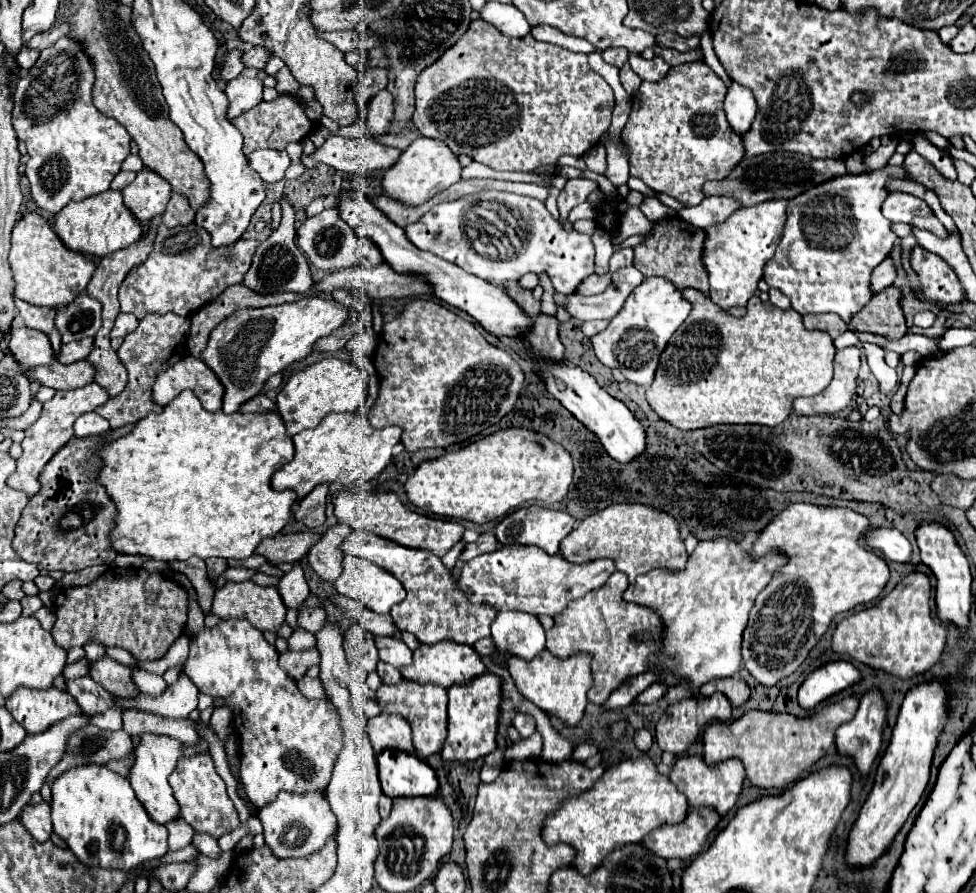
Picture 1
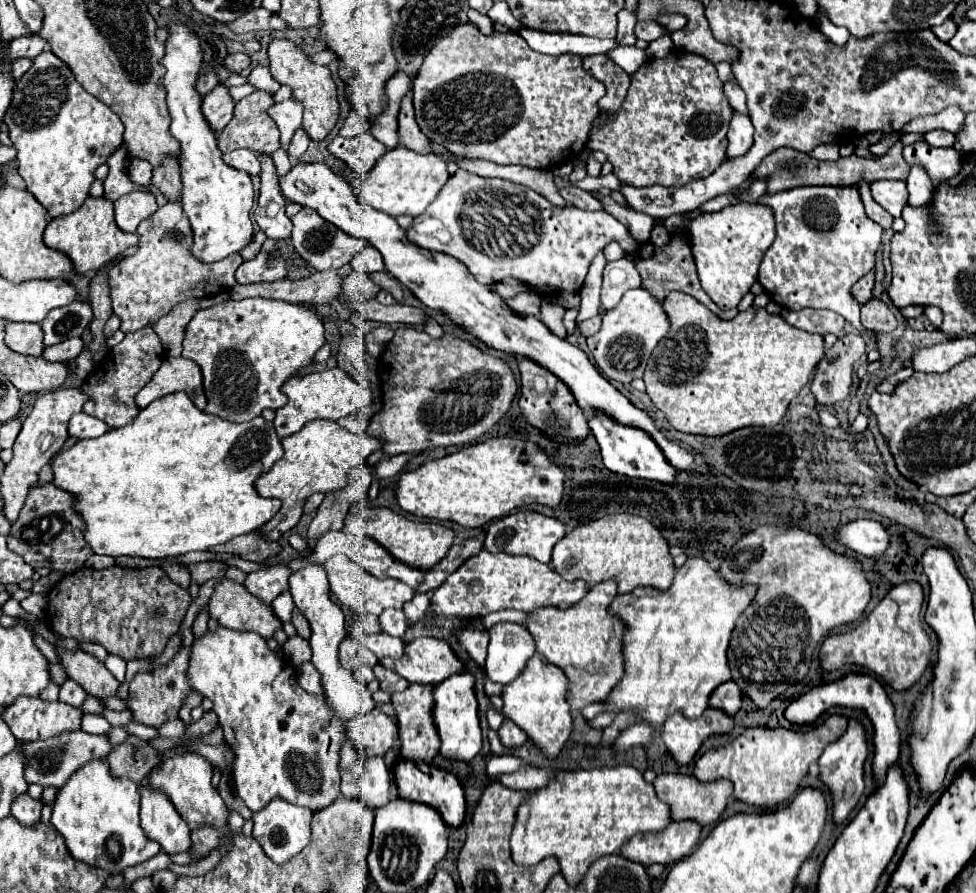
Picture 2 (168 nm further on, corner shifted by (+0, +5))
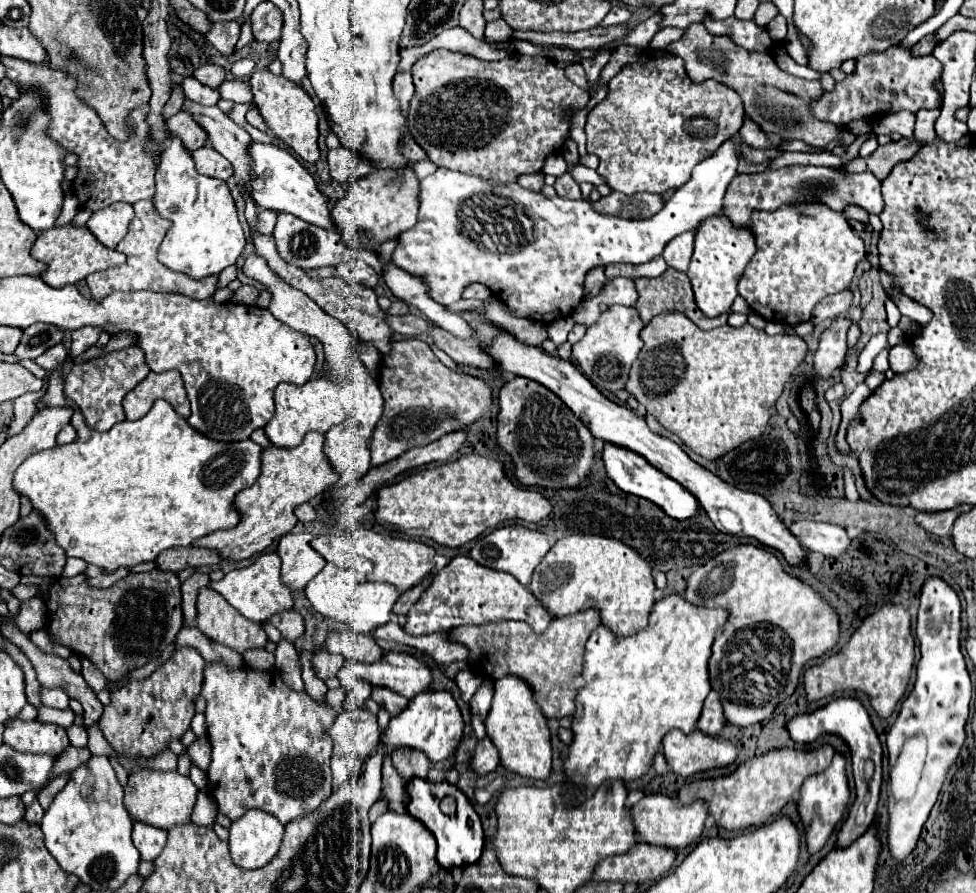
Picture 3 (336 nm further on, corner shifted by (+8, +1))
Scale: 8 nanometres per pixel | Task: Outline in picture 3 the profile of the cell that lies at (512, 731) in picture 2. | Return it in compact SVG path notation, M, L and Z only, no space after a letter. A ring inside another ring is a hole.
M484 737L484 739L476 745L476 751L474 751L474 757L472 757L470 767L472 767L476 773L484 775L484 773L494 771L498 765L500 765L498 749L496 749L496 745L490 741L490 737Z

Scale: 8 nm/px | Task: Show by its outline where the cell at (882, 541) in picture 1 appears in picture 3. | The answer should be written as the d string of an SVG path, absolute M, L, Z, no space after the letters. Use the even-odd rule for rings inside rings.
M796 521L790 531L798 537L800 545L810 551L818 551L824 557L840 557L852 547L852 539L848 537L846 529L832 523L816 523L816 521Z

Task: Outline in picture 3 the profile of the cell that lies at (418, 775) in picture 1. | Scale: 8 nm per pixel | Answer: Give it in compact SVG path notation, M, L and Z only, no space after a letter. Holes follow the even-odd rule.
M414 777L408 781L406 785L406 793L408 793L408 803L406 809L412 817L416 817L418 821L422 821L426 825L426 829L430 829L438 841L438 863L444 869L452 869L456 865L468 865L478 861L482 849L484 849L484 833L482 833L482 821L478 817L478 813L474 811L474 807L470 805L470 801L464 797L462 791L456 789L456 813L446 815L440 809L440 803L444 797L454 793L454 785L440 781L440 783L432 783L428 779L420 779Z

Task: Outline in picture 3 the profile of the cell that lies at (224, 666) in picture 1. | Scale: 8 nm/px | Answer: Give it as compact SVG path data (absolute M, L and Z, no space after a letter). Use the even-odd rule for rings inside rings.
M208 661L204 667L202 691L206 699L208 741L212 745L212 763L208 769L208 791L214 797L218 811L232 821L250 809L262 809L276 815L282 823L290 823L318 809L330 797L330 757L332 737L330 727L336 711L328 703L318 703L304 691L292 691L278 671L258 671L250 667L228 667L222 661Z

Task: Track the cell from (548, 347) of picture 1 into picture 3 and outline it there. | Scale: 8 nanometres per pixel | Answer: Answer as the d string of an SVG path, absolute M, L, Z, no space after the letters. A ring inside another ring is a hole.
M526 377L510 379L500 391L498 443L512 455L516 477L524 485L548 489L576 487L592 467L594 437L590 437L590 431L562 405L558 395Z

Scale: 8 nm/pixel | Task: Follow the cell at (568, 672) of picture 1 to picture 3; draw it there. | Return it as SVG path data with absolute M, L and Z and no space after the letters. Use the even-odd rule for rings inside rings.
M506 675L494 681L492 707L486 717L488 737L500 751L500 765L508 771L532 779L548 779L552 769L552 745L546 715L542 713L532 687L518 675Z

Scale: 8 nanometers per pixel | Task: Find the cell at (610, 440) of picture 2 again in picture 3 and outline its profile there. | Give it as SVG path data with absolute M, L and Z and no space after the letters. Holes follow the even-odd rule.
M604 443L600 457L604 461L608 477L624 493L632 493L632 495L638 495L638 497L644 497L644 499L652 501L652 503L660 505L666 511L666 515L670 515L674 519L680 519L680 521L694 517L692 513L698 513L698 501L682 485L678 485L674 479L670 479L668 475L664 475L662 471L658 471L656 467L646 463L646 459L642 459L638 453L632 453L630 449L620 447L620 445Z

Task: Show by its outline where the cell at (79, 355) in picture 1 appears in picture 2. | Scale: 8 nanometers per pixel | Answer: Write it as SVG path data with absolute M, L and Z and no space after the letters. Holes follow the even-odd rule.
M72 337L72 339L66 339L66 341L58 343L58 345L46 347L44 353L42 353L42 357L44 357L46 361L66 363L66 361L76 359L76 357L82 353L82 347L84 347L82 339L80 339L80 337Z

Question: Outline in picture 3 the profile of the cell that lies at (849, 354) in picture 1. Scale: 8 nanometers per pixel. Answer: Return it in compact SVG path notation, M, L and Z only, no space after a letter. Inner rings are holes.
M836 319L832 327L822 335L818 351L814 355L814 369L818 379L830 379L836 369L842 369L846 361L846 331L850 327L848 319Z

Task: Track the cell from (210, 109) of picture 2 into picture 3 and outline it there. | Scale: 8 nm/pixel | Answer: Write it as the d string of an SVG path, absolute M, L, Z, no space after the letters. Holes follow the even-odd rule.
M180 111L174 117L170 117L168 119L168 131L172 137L178 135L190 151L200 149L208 139L206 131L194 121L192 113L188 113L188 111Z

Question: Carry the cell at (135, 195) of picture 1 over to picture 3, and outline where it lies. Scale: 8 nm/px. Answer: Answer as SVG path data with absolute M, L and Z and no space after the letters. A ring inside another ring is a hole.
M118 203L96 211L86 225L94 235L98 235L98 241L102 241L102 245L114 249L120 243L120 239L128 233L128 223L132 221L132 217L134 217L134 207Z

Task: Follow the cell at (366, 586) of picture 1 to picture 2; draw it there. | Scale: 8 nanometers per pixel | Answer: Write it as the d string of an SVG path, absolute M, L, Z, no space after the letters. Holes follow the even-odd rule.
M342 555L330 557L324 563L324 569L328 573L330 593L336 597L336 603L344 605L356 613L362 613L362 615L366 615L366 613L380 615L384 609L402 609L402 605L414 597L414 589L410 589L410 585L406 585L398 579L376 579L376 577L364 573L360 569L360 565L356 565L354 561L350 561L348 557L342 557Z

